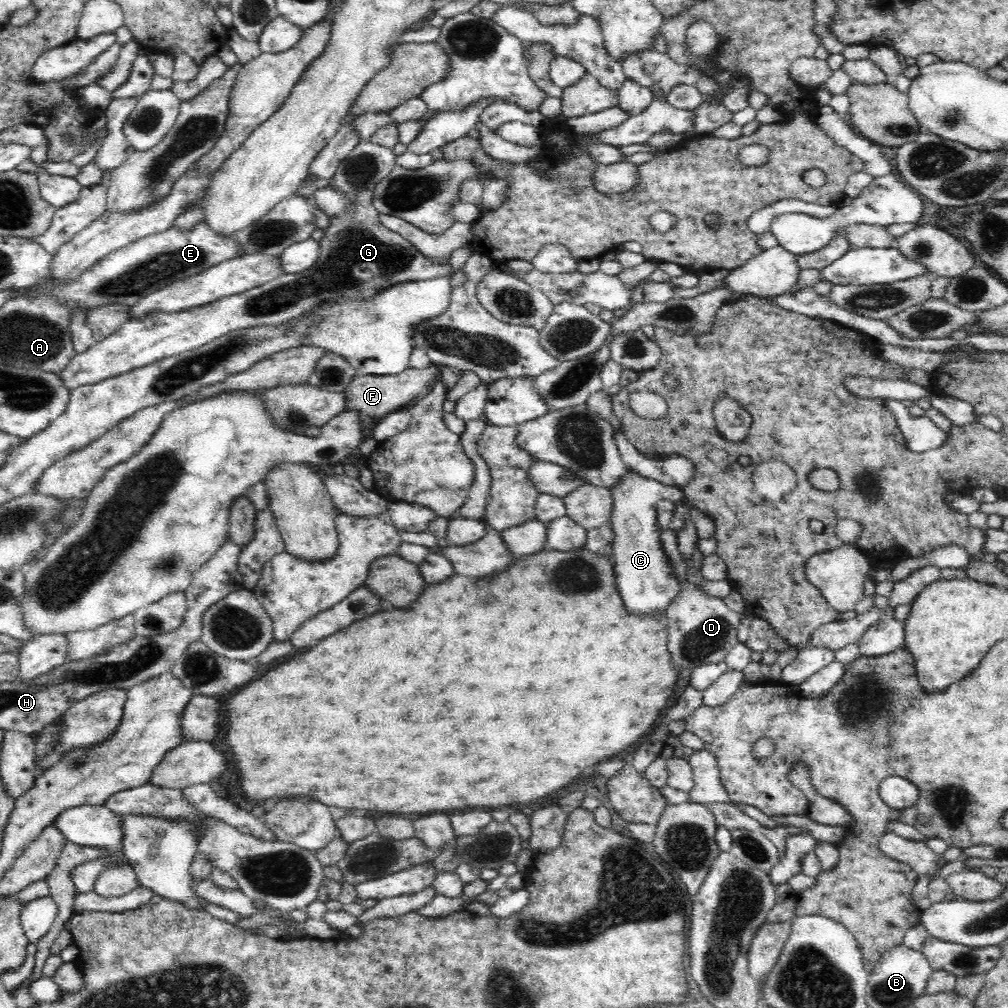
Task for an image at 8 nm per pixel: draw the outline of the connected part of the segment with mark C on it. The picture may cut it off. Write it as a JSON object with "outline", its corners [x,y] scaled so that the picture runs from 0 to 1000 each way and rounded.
{"outline":[[[625,467],[606,487],[610,500],[605,518],[610,530],[606,555],[619,601],[629,611],[656,609],[673,591],[677,579],[667,570],[665,557],[657,545],[657,528],[651,523],[651,498],[663,495],[681,499],[681,495],[674,483],[641,475],[629,467]]]}

